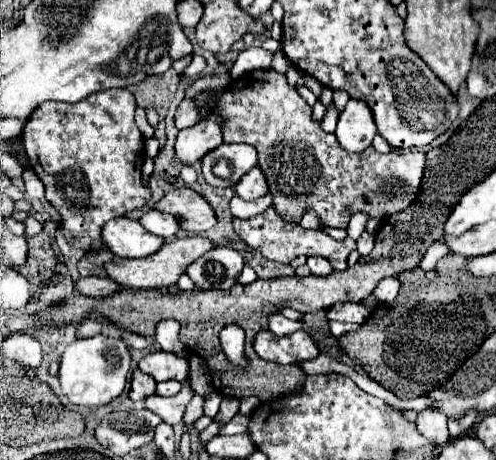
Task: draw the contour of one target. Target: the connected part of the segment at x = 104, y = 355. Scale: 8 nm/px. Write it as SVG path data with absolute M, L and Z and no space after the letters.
M94 336L84 340L74 340L60 358L60 384L64 396L82 408L100 408L118 398L126 386L126 376L130 370L130 354L120 338Z

